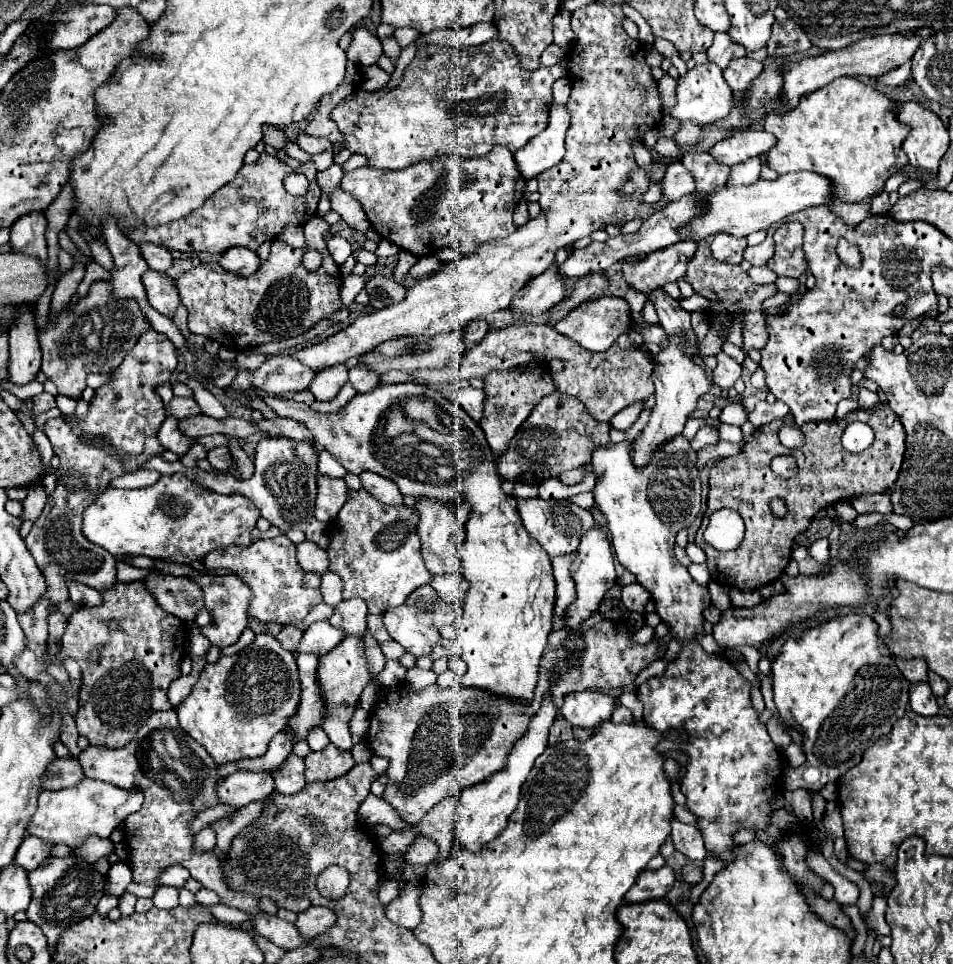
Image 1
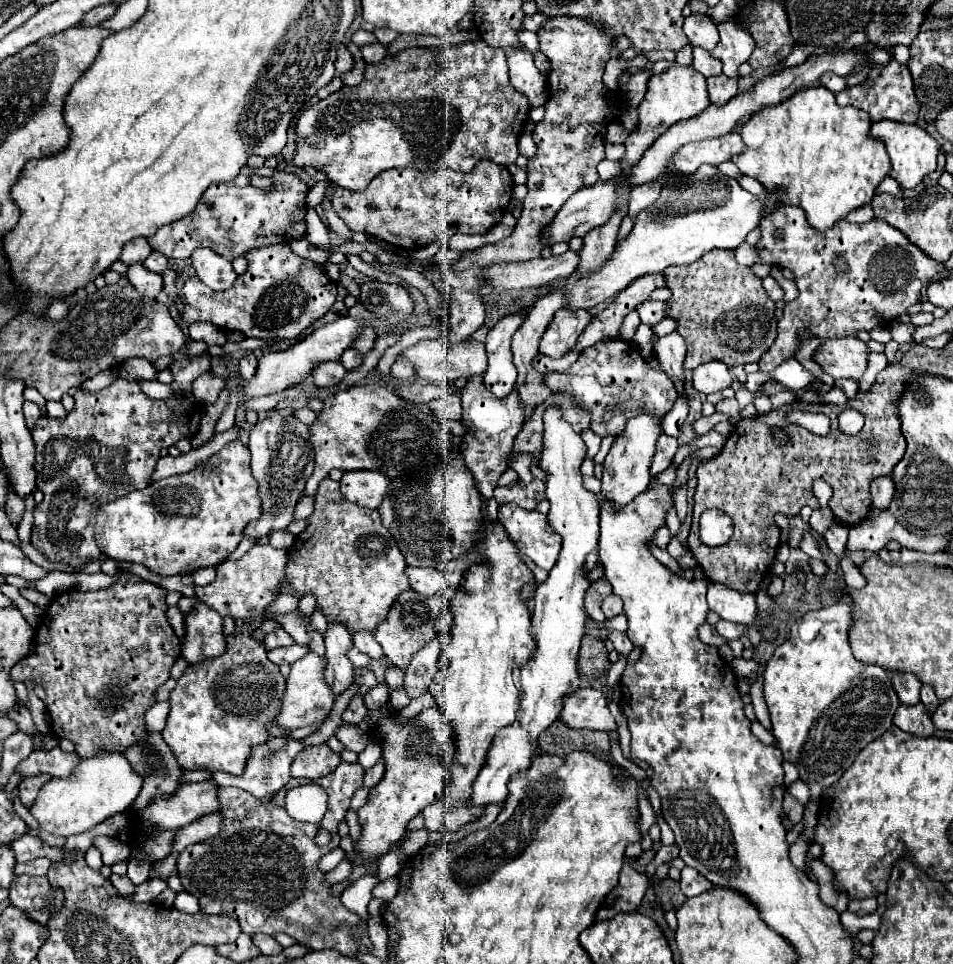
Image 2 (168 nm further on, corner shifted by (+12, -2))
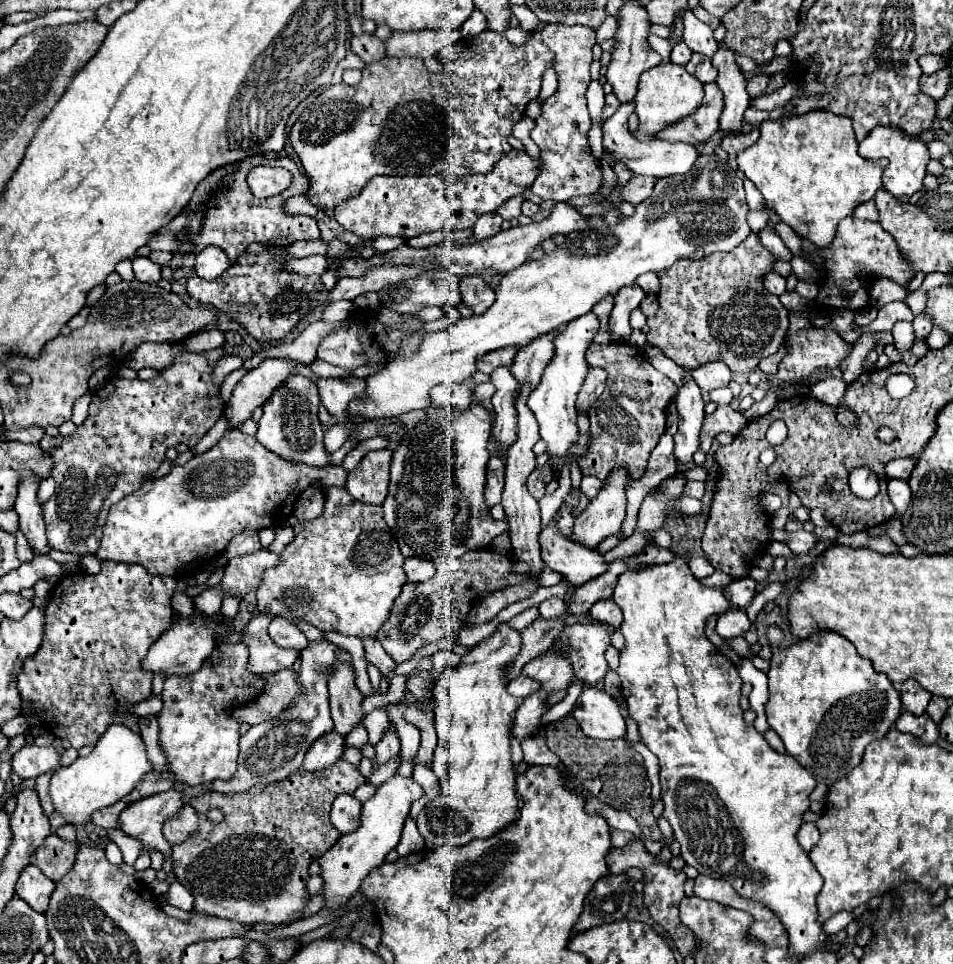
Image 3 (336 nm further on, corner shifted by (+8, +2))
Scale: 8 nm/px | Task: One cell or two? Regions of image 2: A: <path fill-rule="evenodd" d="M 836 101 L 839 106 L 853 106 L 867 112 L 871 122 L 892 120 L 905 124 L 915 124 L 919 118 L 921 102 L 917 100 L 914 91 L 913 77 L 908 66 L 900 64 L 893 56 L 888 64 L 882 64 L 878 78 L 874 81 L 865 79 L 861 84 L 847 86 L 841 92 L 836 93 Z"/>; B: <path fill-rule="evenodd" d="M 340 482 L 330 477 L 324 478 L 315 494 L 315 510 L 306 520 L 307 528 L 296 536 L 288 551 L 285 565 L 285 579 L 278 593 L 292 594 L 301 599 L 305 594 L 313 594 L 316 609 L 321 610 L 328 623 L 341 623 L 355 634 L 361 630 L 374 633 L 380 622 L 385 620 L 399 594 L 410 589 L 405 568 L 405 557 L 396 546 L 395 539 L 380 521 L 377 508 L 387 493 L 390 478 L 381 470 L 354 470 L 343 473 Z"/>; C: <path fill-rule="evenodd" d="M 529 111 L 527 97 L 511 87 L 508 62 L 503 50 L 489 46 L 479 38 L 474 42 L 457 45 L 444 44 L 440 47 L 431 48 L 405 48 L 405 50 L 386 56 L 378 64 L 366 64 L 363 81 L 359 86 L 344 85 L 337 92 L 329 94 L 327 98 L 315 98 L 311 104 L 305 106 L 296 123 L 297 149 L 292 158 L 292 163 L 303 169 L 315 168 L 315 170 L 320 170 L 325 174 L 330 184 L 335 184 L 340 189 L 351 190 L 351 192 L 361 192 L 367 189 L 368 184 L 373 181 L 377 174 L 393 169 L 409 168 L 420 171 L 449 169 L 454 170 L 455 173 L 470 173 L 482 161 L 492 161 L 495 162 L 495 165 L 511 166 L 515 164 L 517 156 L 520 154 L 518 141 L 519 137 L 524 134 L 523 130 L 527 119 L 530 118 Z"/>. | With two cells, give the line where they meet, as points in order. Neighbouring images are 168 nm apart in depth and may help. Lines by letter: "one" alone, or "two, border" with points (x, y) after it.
A: one
B: two, border (339, 482), (340, 491), (350, 501), (362, 507), (376, 509)
C: one

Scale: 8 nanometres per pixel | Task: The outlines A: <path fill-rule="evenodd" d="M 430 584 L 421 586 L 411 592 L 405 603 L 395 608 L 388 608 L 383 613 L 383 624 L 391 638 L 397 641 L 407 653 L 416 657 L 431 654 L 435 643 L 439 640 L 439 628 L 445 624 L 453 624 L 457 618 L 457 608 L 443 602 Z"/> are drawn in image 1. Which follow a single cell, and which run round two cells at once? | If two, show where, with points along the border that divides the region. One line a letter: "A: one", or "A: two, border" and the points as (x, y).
A: one

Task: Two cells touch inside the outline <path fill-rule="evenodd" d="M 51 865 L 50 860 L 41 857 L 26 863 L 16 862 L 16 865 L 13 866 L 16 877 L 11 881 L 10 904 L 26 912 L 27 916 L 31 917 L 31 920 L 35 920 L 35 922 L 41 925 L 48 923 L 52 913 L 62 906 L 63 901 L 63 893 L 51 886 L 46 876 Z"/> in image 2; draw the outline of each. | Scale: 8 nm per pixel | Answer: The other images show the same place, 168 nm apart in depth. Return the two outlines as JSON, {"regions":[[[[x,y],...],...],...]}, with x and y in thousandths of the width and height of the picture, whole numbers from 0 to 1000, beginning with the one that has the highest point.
{"regions":[[[[43,889],[38,892],[34,892],[27,895],[17,894],[14,898],[17,909],[29,908],[29,909],[44,909],[48,908],[51,899],[55,895],[47,889]]],[[[21,908],[12,914],[9,934],[33,954],[48,960],[55,947],[65,940],[66,926],[54,919],[48,908]]]]}

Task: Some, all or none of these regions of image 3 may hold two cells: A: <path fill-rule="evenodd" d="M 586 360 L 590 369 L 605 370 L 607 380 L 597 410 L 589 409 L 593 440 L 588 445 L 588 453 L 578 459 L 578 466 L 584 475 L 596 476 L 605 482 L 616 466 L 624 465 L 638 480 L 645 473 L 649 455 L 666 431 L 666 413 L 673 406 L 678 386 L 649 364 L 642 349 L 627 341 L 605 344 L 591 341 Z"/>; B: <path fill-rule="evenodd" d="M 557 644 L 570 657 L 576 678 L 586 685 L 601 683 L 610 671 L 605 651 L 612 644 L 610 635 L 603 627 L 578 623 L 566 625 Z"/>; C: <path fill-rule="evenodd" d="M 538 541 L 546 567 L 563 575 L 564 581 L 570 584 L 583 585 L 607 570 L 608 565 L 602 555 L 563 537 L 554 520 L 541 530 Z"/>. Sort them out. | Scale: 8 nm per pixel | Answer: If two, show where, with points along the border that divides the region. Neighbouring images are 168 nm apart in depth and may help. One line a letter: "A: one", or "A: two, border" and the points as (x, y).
A: one
B: one
C: one

